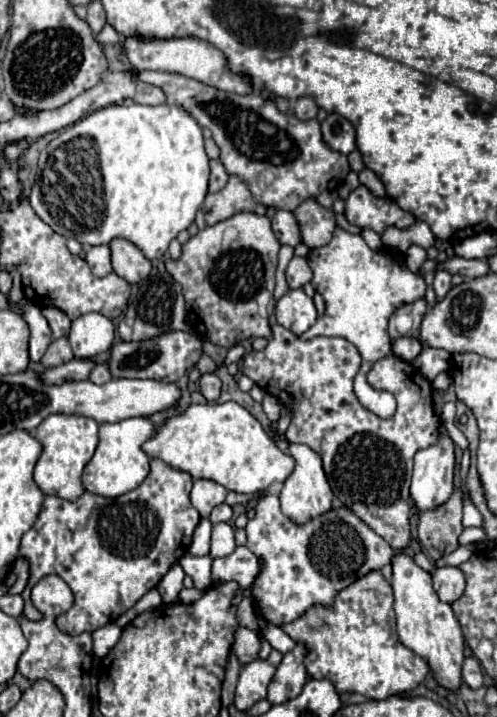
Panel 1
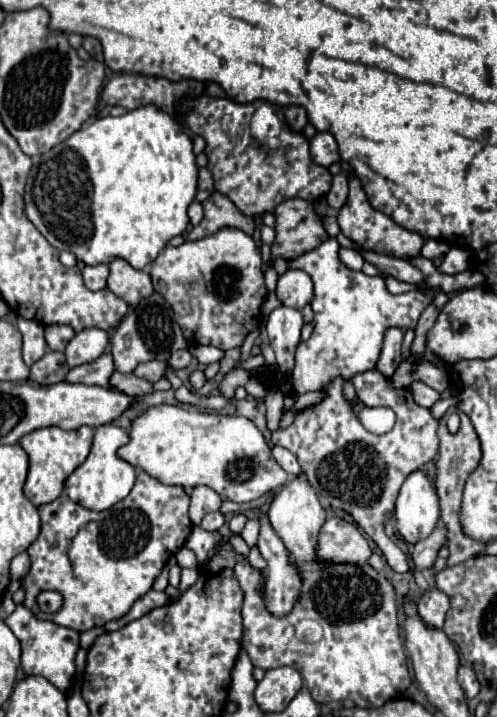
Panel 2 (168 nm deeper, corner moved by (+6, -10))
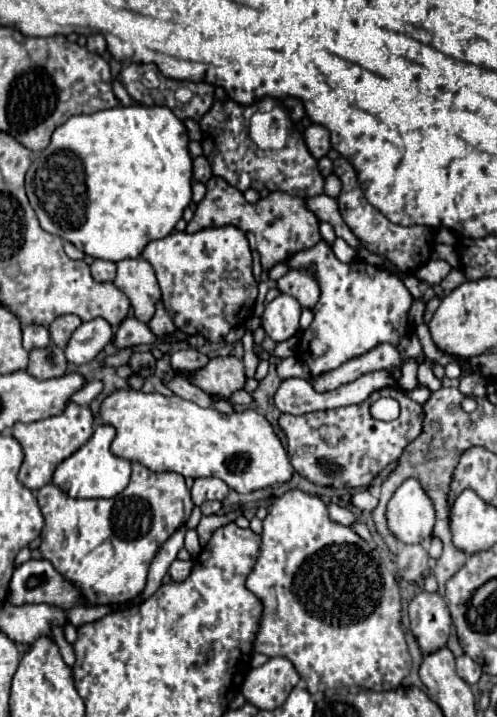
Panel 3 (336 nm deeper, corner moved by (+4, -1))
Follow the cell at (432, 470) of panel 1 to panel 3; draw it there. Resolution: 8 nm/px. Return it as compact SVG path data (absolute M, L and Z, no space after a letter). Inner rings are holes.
M416 478L404 480L394 492L386 516L392 534L406 544L418 544L432 536L436 520L434 504Z

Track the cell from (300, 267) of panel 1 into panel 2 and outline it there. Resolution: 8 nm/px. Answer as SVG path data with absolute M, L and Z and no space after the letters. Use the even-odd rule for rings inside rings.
M288 269L278 279L276 295L278 295L282 305L288 305L288 307L302 311L302 307L308 305L314 297L310 275L306 271L300 271L300 269Z

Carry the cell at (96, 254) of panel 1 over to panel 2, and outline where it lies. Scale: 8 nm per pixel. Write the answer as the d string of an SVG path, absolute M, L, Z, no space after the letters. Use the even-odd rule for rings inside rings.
M94 265L94 267L86 267L86 269L82 271L84 283L86 283L86 287L92 289L92 291L100 291L100 289L106 287L108 273L110 273L108 265Z

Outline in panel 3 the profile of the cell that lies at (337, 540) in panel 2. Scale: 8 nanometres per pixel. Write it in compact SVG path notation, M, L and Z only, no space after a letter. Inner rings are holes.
M330 504L330 518L348 528L352 528L358 522L358 516L348 506L342 504Z

